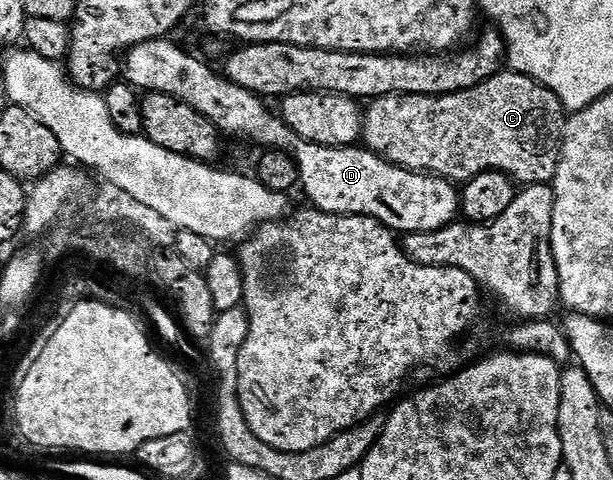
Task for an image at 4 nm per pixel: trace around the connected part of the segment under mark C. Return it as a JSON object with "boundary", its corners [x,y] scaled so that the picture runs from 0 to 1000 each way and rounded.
{"boundary":[[[825,144],[775,181],[729,198],[630,198],[625,206],[608,208],[594,231],[589,296],[622,331],[649,348],[713,365],[747,385],[791,356],[822,360],[845,385],[896,383],[910,350],[917,269],[925,246],[907,194],[860,156]]]}

